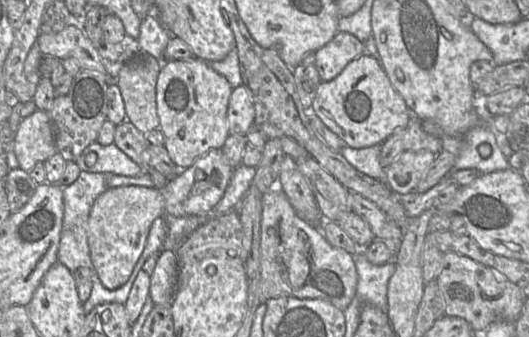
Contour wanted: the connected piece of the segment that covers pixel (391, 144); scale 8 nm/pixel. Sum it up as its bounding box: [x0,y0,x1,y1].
[380,110,442,169]

